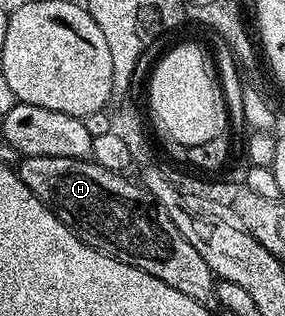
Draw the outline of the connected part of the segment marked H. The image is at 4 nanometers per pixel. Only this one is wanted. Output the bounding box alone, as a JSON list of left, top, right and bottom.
[16,156,209,290]

